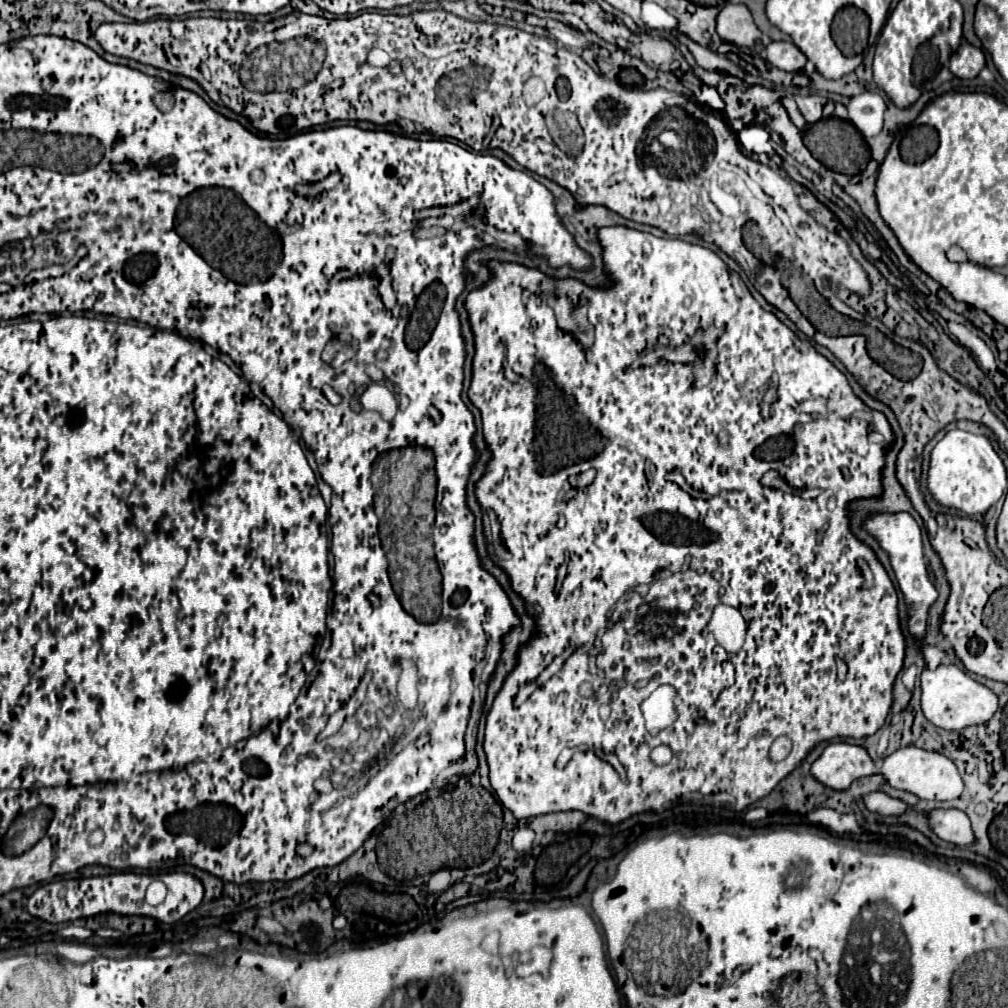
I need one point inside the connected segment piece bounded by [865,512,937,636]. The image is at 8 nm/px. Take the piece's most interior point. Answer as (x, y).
(899, 535)

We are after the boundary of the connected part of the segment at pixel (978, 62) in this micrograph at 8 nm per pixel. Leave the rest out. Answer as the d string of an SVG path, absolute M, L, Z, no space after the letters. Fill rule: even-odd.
M967 40L961 42L961 48L949 58L949 70L957 78L975 78L985 66L985 56L979 48L971 46Z

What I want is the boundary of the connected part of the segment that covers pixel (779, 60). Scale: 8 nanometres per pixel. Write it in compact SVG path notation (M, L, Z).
M771 42L765 48L765 58L779 70L787 70L787 72L799 72L803 70L807 58L805 54L793 44L793 42Z

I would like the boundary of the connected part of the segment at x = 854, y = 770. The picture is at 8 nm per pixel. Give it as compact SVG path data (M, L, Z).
M835 742L825 748L823 756L817 762L813 762L811 774L819 782L835 790L845 790L851 786L853 780L869 776L871 764L875 762L871 760L869 752L863 746Z

